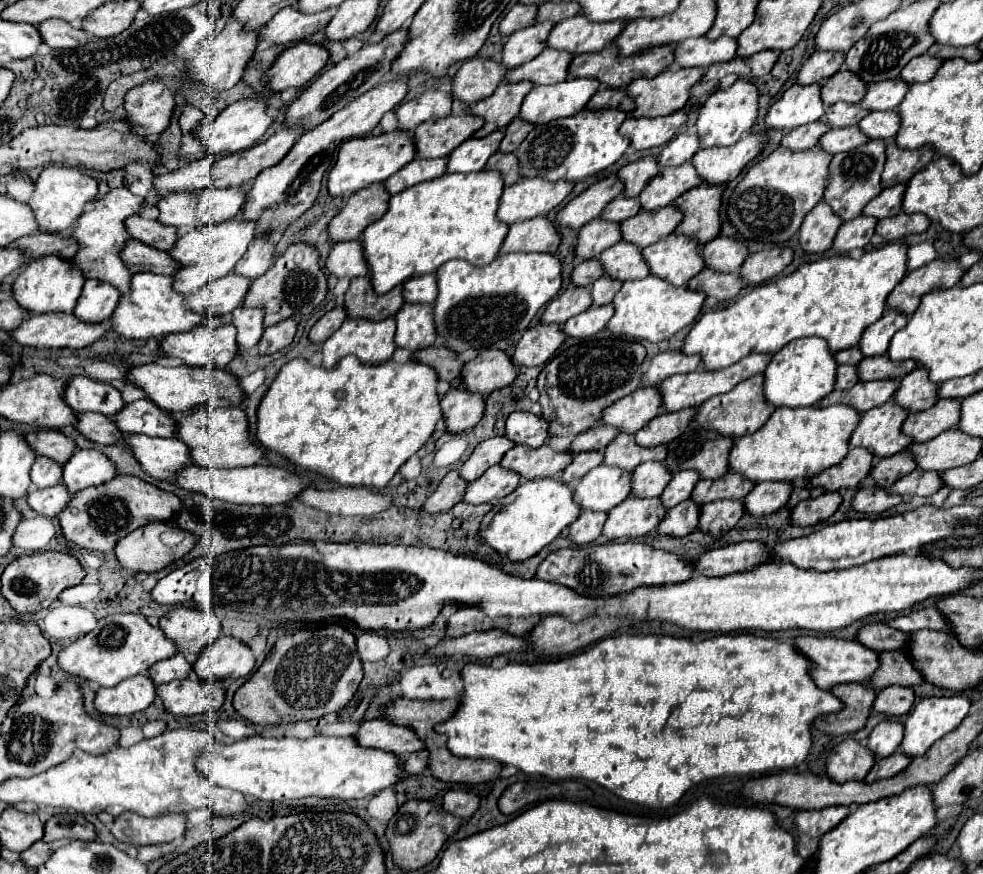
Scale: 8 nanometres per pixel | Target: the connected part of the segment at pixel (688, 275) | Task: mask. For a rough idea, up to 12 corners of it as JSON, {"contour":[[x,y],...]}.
{"contour":[[671,233],[643,249],[651,273],[687,285],[705,269],[697,239]]}

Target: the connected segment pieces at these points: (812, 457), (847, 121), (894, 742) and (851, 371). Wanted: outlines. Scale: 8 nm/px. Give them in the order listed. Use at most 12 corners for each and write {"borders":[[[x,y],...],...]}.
{"borders":[[[779,407],[731,471],[795,481],[841,463],[861,413]],[[839,101],[821,121],[831,127],[857,125],[871,111]],[[881,721],[871,731],[867,747],[875,757],[899,749],[903,723]],[[839,365],[835,389],[859,383],[855,365]]]}

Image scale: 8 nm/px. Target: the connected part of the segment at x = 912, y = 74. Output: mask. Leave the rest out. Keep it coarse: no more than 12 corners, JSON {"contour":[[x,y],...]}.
{"contour":[[919,55],[901,71],[907,83],[935,77],[945,59]]}

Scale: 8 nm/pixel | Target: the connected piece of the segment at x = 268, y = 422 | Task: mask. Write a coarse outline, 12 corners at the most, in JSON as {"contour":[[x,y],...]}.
{"contour":[[431,365],[281,367],[257,441],[383,491],[443,419]]}

